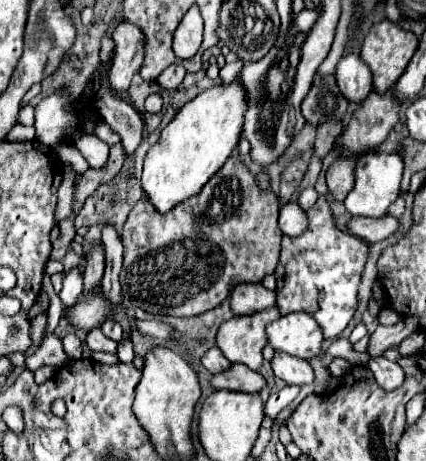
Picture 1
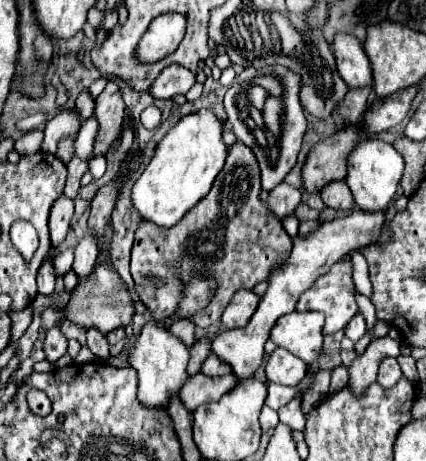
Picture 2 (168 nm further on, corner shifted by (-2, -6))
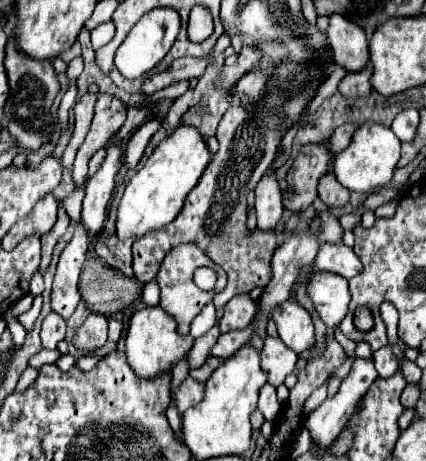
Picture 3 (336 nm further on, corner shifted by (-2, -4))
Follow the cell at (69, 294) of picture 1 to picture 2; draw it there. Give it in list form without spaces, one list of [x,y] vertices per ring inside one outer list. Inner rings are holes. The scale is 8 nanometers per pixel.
[[[87,232],[87,236],[81,238],[79,244],[75,246],[75,262],[71,268],[79,280],[87,280],[87,276],[91,276],[91,268],[95,268],[97,254],[99,246],[95,244],[95,238]]]

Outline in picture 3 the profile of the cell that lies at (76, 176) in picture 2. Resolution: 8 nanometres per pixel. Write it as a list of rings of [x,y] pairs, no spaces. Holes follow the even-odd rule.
[[[101,94],[95,106],[95,118],[93,124],[89,128],[89,134],[85,136],[83,144],[77,150],[75,162],[73,162],[73,182],[75,188],[81,188],[87,180],[87,164],[91,160],[91,156],[103,148],[107,144],[107,140],[111,138],[111,134],[115,134],[123,122],[125,122],[125,114],[127,114],[127,106],[111,96],[111,94]]]

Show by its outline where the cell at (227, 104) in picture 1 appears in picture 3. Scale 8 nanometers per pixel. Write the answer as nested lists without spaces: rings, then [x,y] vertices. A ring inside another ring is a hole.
[[[179,126],[167,136],[147,158],[143,168],[133,174],[117,210],[117,238],[141,238],[153,230],[161,230],[181,212],[185,196],[199,182],[203,170],[211,162],[211,154],[203,136],[193,126]]]

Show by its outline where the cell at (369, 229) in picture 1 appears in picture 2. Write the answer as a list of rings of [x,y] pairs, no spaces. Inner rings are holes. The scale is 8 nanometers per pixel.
[[[353,210],[345,218],[335,218],[331,222],[323,222],[319,230],[309,234],[307,238],[293,238],[293,252],[291,260],[283,264],[283,268],[277,268],[269,280],[269,288],[265,296],[261,298],[259,308],[251,316],[249,324],[245,328],[235,328],[235,330],[223,330],[215,340],[213,340],[213,352],[231,364],[233,374],[239,376],[241,380],[253,378],[257,368],[263,364],[263,346],[269,340],[269,332],[273,324],[277,322],[279,316],[289,314],[295,310],[295,304],[299,296],[321,276],[325,274],[335,262],[347,258],[353,250],[367,248],[375,244],[381,238],[383,232],[383,212],[369,214],[369,212],[359,212]]]

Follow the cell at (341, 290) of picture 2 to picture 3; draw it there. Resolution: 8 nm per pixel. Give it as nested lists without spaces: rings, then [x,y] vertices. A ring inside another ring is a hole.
[[[317,274],[311,280],[309,286],[309,296],[323,318],[323,322],[333,328],[341,322],[343,314],[347,314],[349,306],[349,290],[347,290],[347,280],[339,278],[337,274]]]

